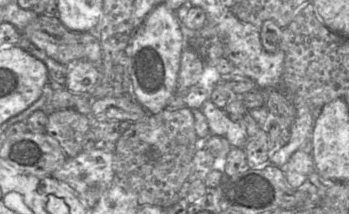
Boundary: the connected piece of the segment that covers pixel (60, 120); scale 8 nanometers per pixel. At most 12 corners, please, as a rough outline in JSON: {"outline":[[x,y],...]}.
{"outline":[[74,109],[48,113],[45,132],[68,158],[77,156],[89,116]]}

